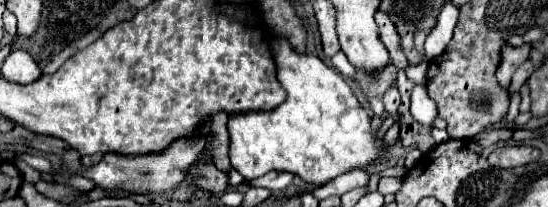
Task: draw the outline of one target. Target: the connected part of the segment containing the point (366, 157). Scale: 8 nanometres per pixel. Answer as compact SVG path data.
M281 36L271 38L267 44L287 98L273 110L229 116L229 160L233 170L245 180L259 178L271 170L283 170L297 174L307 184L321 186L339 174L367 166L383 156L383 142L375 138L367 110L361 108L339 72L313 54L295 52L289 40Z

